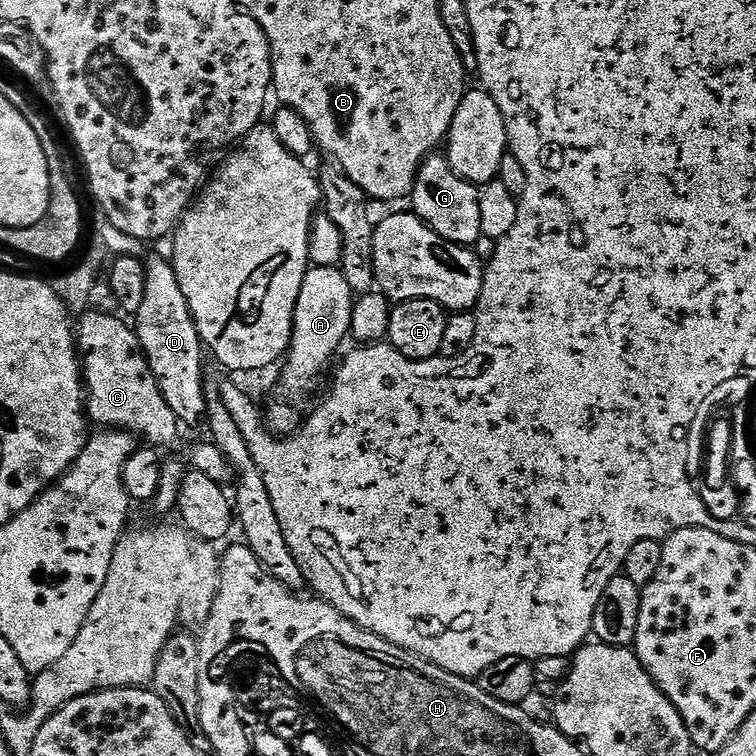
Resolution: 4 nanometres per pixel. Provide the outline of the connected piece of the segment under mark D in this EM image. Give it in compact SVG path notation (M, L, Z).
M167 255L152 256L143 261L145 268L146 290L142 306L134 315L136 337L140 340L142 350L158 378L158 388L166 398L170 410L180 419L181 425L196 424L205 419L206 394L204 393L204 341L198 334L198 326L192 317L186 294L178 286L178 274Z

